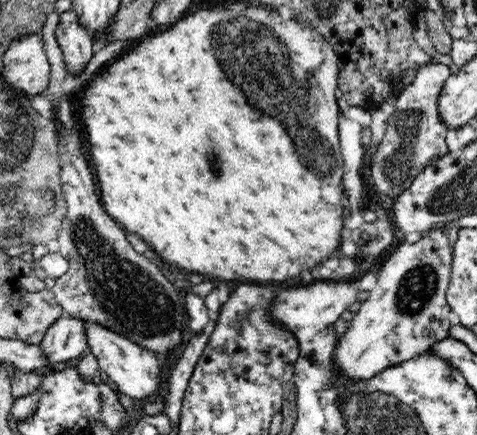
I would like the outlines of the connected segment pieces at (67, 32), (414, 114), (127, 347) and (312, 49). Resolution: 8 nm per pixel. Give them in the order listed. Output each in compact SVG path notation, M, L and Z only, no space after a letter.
M72 9L62 12L55 30L56 40L61 48L67 74L76 76L86 70L86 64L94 54L92 36L81 26Z
M440 63L424 64L416 70L413 82L396 94L395 111L388 119L386 134L380 144L372 148L372 157L366 168L374 186L388 198L400 196L429 164L450 152L446 143L449 128L438 115L438 98L449 75L448 69Z
M91 320L82 321L88 335L88 350L92 351L96 357L100 372L105 372L110 380L116 382L117 390L136 400L150 401L150 398L158 397L158 394L162 392L164 380L160 379L161 365L156 353L142 348L133 340L120 336L117 332L104 328L101 324L96 324Z
M240 4L238 12L246 12L246 17L234 16L232 10L198 10L198 12L188 12L184 14L180 20L176 20L174 24L168 25L164 28L164 32L160 34L154 34L154 36L143 37L142 42L138 42L134 48L130 48L128 54L124 54L122 58L118 58L112 66L108 66L100 76L88 80L84 90L81 90L74 97L71 97L73 102L73 111L75 111L75 119L77 126L82 129L82 135L86 134L85 142L88 146L87 151L90 154L91 167L95 169L95 176L98 177L98 188L100 189L100 199L102 199L103 208L106 213L110 214L110 217L120 225L124 226L126 230L138 234L144 242L154 248L154 252L172 262L172 264L178 264L180 268L188 270L188 272L196 272L196 274L202 274L210 280L226 280L226 282L288 282L288 284L296 285L302 283L300 280L306 280L306 274L304 278L300 278L302 272L306 270L312 270L316 266L320 266L324 260L330 258L330 256L336 256L340 253L340 244L342 244L342 228L344 228L344 214L346 210L342 205L342 196L344 196L344 188L342 187L342 180L344 176L344 158L340 151L340 140L338 138L338 118L340 118L341 109L336 102L336 80L338 80L338 66L336 66L336 56L334 56L334 50L330 48L330 44L316 34L316 30L308 28L306 24L298 24L298 21L292 19L286 21L282 19L278 11L272 11L270 7L263 8L251 8L251 4L248 8L244 8Z

